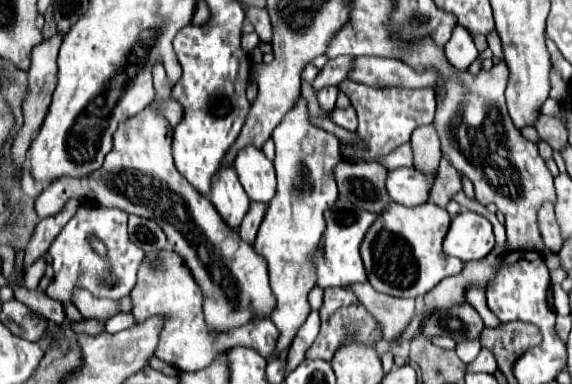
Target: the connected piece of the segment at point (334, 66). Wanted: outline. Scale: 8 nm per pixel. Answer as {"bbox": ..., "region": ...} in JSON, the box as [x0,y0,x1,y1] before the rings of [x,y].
{"bbox":[311,57,353,93],"region":[[[337,57],[337,59],[327,61],[327,65],[319,71],[319,75],[315,77],[315,81],[311,83],[313,91],[317,93],[323,87],[339,85],[347,77],[347,71],[351,69],[351,63],[353,63],[353,57]]]}

